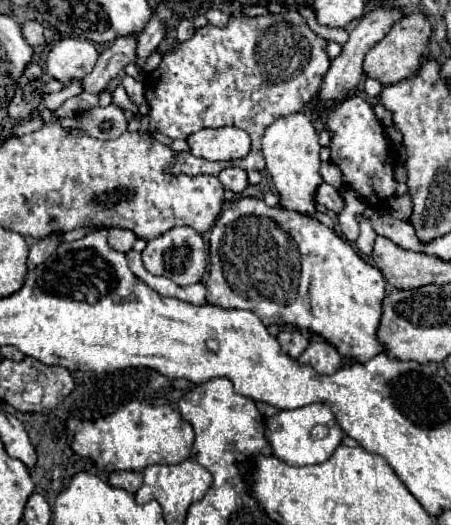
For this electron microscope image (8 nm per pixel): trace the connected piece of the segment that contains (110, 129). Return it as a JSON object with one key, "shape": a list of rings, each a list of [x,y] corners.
{"shape":[[[109,104],[107,108],[97,106],[91,110],[85,110],[73,118],[63,118],[59,124],[67,132],[83,132],[87,136],[99,138],[99,140],[113,140],[119,138],[127,130],[127,118],[121,108]]]}

